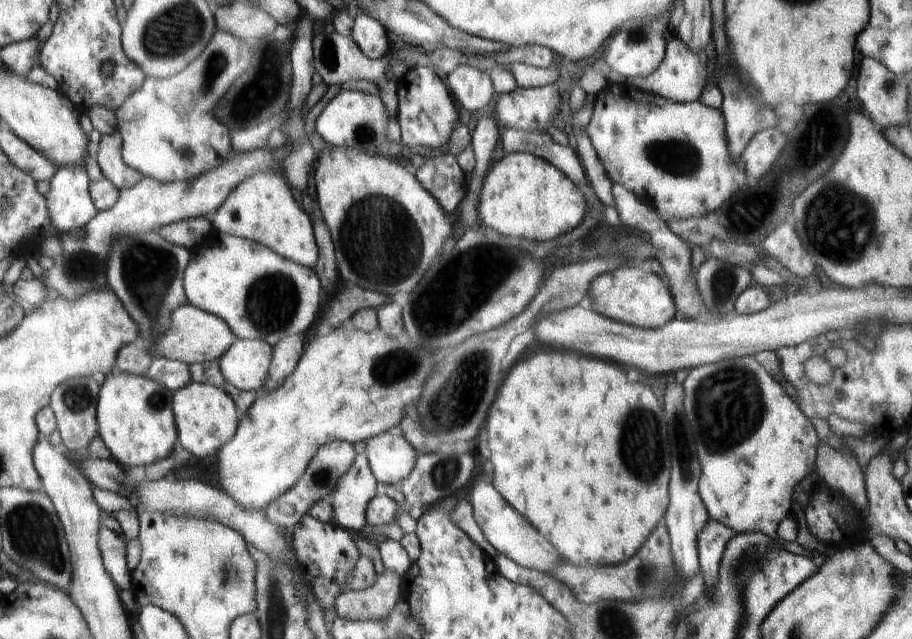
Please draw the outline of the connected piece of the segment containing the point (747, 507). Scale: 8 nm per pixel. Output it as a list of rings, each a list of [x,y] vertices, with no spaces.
[[[754,357],[732,358],[731,360],[721,361],[713,364],[706,364],[694,369],[688,370],[688,376],[682,382],[684,388],[684,409],[692,436],[695,437],[695,446],[697,456],[700,458],[700,479],[699,479],[699,496],[704,502],[709,519],[718,522],[735,532],[748,533],[753,531],[764,531],[769,534],[770,539],[781,539],[776,535],[777,529],[780,527],[782,520],[788,516],[790,504],[792,504],[792,494],[794,494],[794,486],[808,474],[814,473],[814,460],[816,460],[816,450],[818,450],[818,436],[816,430],[812,428],[810,420],[800,412],[800,408],[796,406],[794,400],[790,400],[790,396],[784,392],[784,388],[764,370]]]

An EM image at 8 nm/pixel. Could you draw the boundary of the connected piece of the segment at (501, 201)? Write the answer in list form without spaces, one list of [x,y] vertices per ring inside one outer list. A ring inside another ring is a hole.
[[[529,153],[507,154],[502,160],[493,162],[484,176],[482,188],[478,194],[477,214],[479,222],[485,228],[492,228],[508,239],[515,238],[531,244],[558,239],[562,234],[574,230],[582,222],[584,210],[586,210],[586,202],[581,190],[556,166]]]

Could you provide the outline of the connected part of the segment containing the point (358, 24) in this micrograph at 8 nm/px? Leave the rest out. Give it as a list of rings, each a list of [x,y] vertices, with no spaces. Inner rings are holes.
[[[355,13],[351,38],[358,44],[364,56],[372,59],[380,59],[388,50],[388,38],[386,30],[373,18],[361,18]]]

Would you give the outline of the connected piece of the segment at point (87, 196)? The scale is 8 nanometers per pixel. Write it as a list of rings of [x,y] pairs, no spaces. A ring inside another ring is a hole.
[[[64,166],[51,182],[47,197],[54,228],[59,234],[86,229],[100,214],[90,190],[88,170],[84,166]]]

